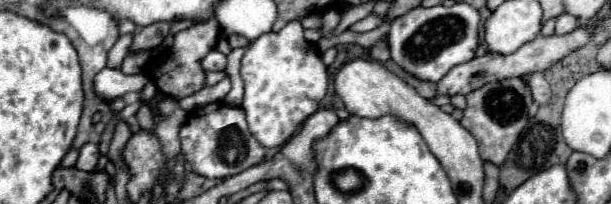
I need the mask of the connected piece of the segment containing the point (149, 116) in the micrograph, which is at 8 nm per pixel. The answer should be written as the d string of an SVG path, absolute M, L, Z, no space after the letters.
M147 102L137 112L137 117L141 129L143 129L144 131L149 131L149 133L155 133L153 121L154 115L152 114L151 111L152 105L153 105L152 102Z

